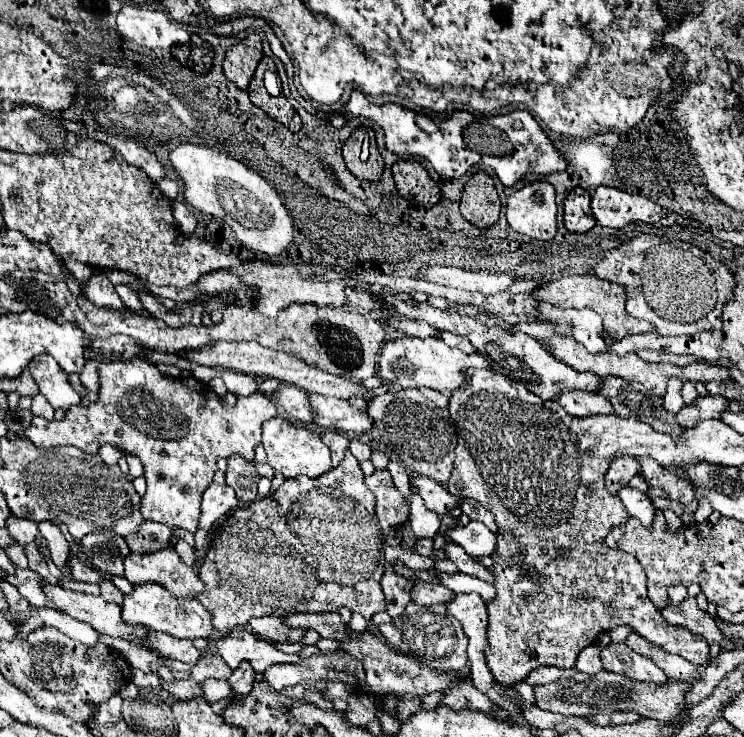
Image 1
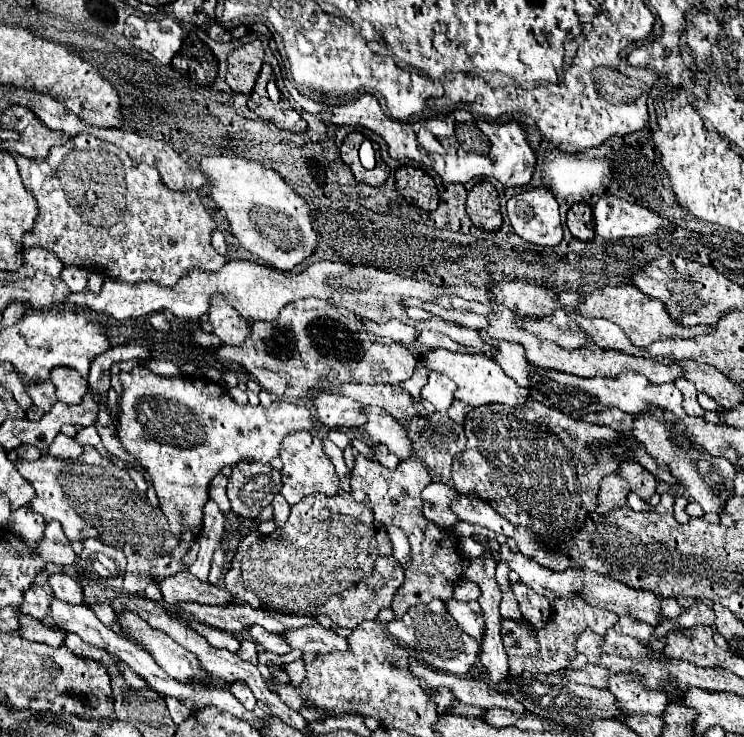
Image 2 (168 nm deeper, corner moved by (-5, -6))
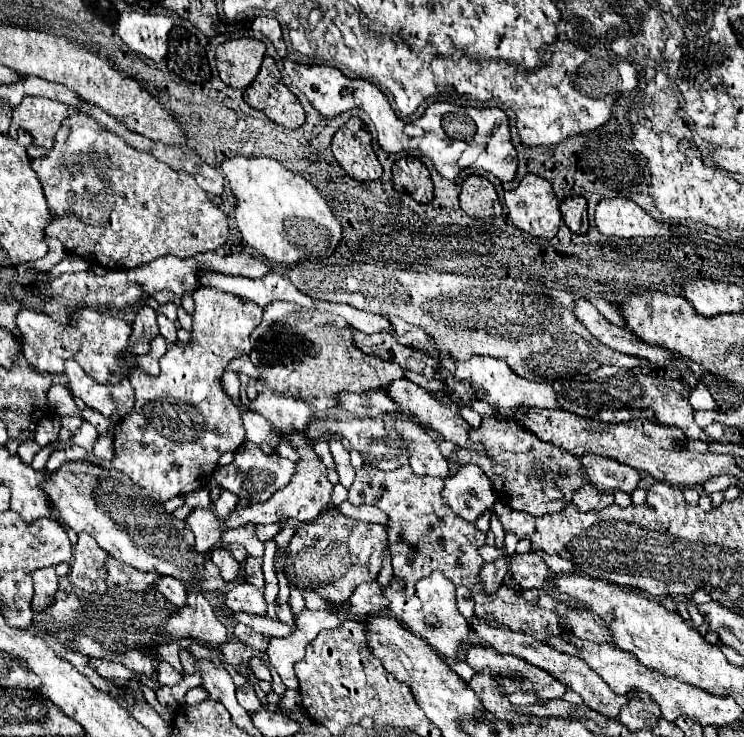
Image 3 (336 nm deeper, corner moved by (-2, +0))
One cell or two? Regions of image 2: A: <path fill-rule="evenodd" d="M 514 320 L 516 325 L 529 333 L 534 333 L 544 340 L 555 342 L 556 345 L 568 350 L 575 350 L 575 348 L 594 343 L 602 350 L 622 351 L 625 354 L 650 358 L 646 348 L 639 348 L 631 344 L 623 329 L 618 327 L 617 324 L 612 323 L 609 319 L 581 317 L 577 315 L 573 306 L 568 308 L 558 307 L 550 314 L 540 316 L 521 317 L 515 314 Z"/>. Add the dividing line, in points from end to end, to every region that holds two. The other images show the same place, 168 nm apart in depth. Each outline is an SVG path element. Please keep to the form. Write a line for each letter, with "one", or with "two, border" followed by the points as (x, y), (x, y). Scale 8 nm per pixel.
A: two, border (565, 308), (565, 311), (591, 337), (593, 342)

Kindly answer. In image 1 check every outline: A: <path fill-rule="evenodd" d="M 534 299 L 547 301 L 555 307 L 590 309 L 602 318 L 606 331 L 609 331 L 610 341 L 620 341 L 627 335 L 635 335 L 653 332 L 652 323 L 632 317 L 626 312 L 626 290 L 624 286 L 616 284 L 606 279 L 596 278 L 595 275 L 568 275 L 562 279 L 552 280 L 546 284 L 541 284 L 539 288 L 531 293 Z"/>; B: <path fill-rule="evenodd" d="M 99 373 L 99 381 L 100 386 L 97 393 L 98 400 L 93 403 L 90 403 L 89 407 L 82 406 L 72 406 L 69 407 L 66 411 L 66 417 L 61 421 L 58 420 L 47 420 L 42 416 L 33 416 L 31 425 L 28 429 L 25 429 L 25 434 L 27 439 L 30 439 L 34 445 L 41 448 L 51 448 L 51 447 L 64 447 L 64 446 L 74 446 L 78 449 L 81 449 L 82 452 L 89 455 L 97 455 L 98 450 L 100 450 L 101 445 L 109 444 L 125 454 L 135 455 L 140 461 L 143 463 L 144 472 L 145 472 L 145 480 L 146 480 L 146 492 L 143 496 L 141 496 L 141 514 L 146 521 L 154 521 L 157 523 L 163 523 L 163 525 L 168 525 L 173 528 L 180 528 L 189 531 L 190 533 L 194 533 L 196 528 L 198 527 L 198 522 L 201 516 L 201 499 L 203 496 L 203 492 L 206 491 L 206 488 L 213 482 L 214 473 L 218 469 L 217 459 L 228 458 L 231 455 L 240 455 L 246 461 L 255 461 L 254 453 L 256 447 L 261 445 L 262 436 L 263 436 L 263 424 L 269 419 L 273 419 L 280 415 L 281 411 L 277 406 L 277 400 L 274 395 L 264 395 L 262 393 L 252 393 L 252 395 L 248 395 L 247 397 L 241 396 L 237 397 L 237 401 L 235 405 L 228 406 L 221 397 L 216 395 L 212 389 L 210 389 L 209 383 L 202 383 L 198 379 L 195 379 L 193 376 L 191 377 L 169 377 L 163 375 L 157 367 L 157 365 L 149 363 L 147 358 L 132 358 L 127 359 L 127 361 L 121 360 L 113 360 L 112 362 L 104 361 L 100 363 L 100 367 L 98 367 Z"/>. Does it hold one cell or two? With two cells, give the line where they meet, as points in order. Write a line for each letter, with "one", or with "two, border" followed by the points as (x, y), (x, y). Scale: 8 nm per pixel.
A: one
B: one

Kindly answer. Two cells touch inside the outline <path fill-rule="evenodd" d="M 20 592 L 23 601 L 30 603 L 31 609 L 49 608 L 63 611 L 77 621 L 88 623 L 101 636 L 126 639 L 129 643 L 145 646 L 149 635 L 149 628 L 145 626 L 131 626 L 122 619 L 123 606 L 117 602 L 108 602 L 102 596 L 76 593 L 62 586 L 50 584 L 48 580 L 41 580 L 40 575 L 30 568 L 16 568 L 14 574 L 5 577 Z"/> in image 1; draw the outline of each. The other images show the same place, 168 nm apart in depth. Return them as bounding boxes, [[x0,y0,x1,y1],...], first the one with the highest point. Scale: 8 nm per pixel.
[[5,568,56,609],[41,580,149,646]]

